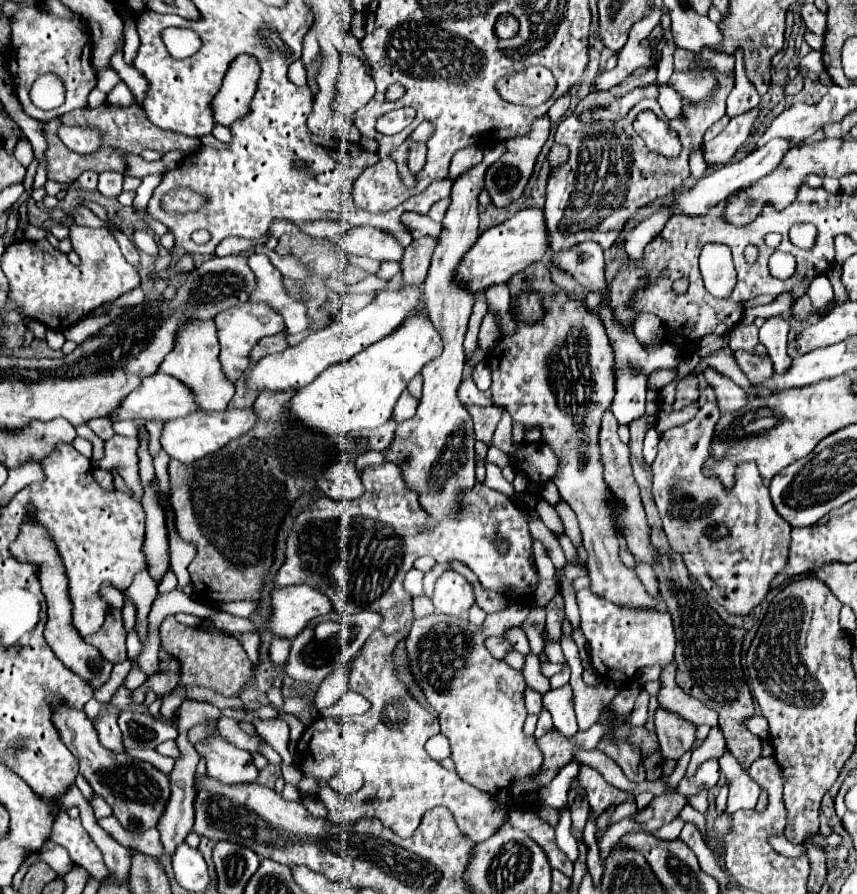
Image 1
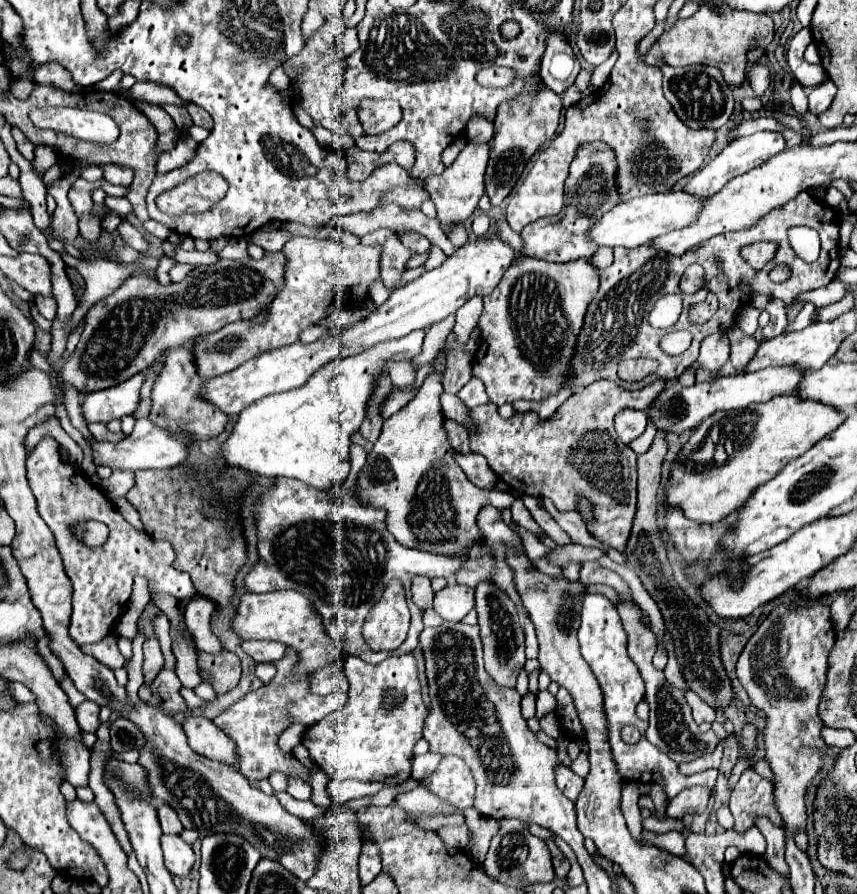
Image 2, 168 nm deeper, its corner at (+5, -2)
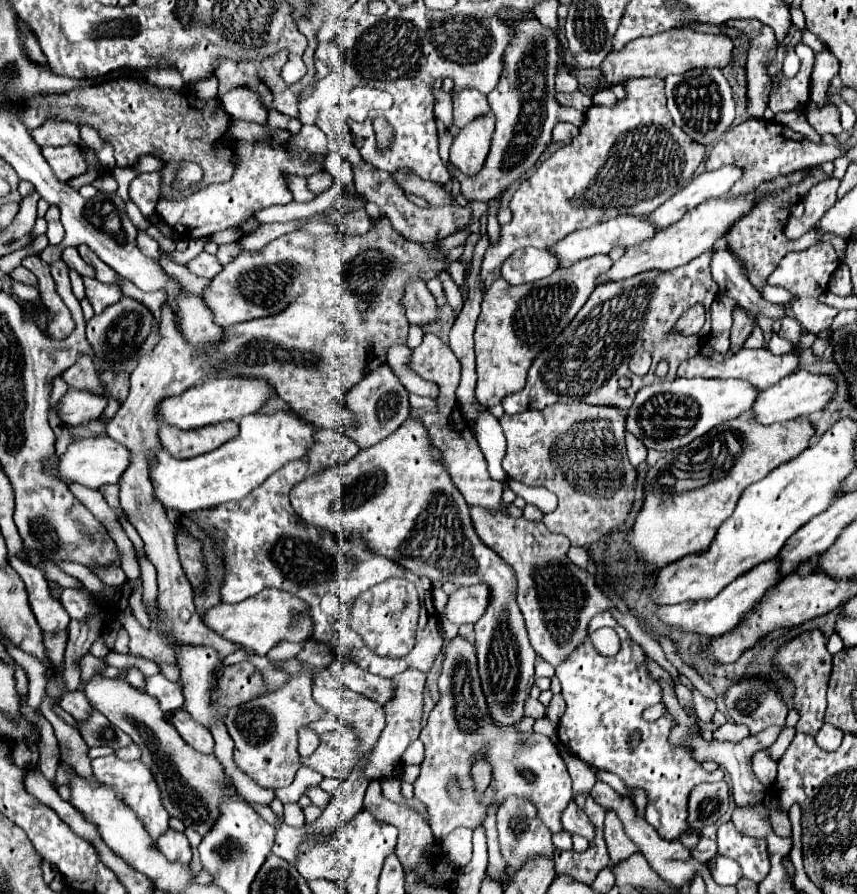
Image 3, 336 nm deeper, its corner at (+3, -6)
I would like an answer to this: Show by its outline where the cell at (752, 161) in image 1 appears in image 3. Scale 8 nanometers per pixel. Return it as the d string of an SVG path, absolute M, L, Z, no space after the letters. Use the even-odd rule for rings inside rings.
M618 215L618 217L612 217L604 223L598 223L598 225L586 227L586 229L578 229L578 231L566 235L562 241L558 241L554 245L554 251L560 259L560 267L568 267L568 265L572 265L580 259L588 259L592 255L610 253L614 247L624 247L624 249L636 247L644 241L650 241L656 233L658 233L658 227L654 227L654 223L650 223L650 219L646 215L642 215L642 217L638 217L638 215Z

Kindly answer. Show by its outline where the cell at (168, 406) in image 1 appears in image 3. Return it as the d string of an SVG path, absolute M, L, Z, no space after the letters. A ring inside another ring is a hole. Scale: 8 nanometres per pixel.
M72 389L60 401L60 407L58 407L60 419L64 423L72 423L72 425L90 423L102 415L102 411L106 409L106 403L108 403L106 399L108 399L106 395Z

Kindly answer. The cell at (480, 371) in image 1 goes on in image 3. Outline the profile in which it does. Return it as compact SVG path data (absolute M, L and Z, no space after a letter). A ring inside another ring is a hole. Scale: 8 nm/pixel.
M480 409L476 421L478 421L476 423L476 439L480 443L480 449L486 457L486 461L488 461L490 477L500 483L506 483L508 475L504 473L504 469L500 465L504 451L506 451L506 439L502 433L502 427L500 427L498 419L488 409Z

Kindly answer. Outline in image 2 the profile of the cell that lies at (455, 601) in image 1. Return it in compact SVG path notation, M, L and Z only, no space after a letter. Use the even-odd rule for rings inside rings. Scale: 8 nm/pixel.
M448 585L434 597L434 609L444 621L462 621L474 609L474 589L466 585Z

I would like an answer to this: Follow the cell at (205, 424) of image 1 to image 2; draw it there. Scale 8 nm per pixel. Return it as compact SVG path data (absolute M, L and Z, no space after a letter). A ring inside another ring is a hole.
M138 419L134 431L124 437L120 443L108 443L108 441L88 441L90 453L92 453L92 463L96 467L110 467L110 469L120 469L120 471L140 471L140 469L172 469L178 467L186 455L192 443L186 443L186 439L168 435L166 431L154 427L148 419Z

